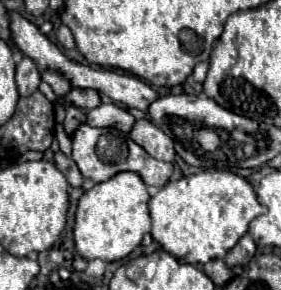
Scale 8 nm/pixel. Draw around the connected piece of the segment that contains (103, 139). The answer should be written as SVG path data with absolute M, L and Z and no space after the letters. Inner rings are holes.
M83 123L73 133L71 141L73 141L73 155L71 155L73 161L77 163L81 175L85 179L91 179L93 183L107 181L107 179L111 179L113 175L117 175L121 171L133 171L133 173L137 173L143 179L145 185L163 187L169 181L171 173L173 173L173 165L171 163L153 159L129 135L125 135L125 133L117 131L117 129L97 129L97 127L91 127L91 125Z

